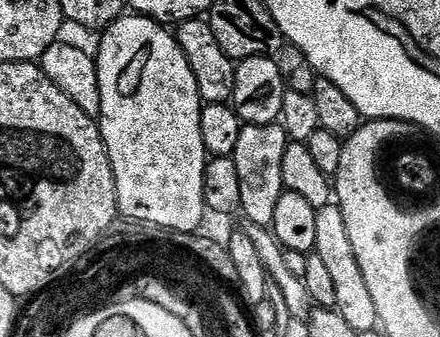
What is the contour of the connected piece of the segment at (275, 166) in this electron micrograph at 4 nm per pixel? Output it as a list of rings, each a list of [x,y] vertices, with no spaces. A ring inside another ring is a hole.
[[[280,122],[266,126],[244,124],[242,134],[238,136],[234,159],[238,166],[238,178],[242,182],[242,216],[260,228],[271,229],[276,220],[280,195],[286,190],[282,182],[282,158],[289,143],[284,125]]]

